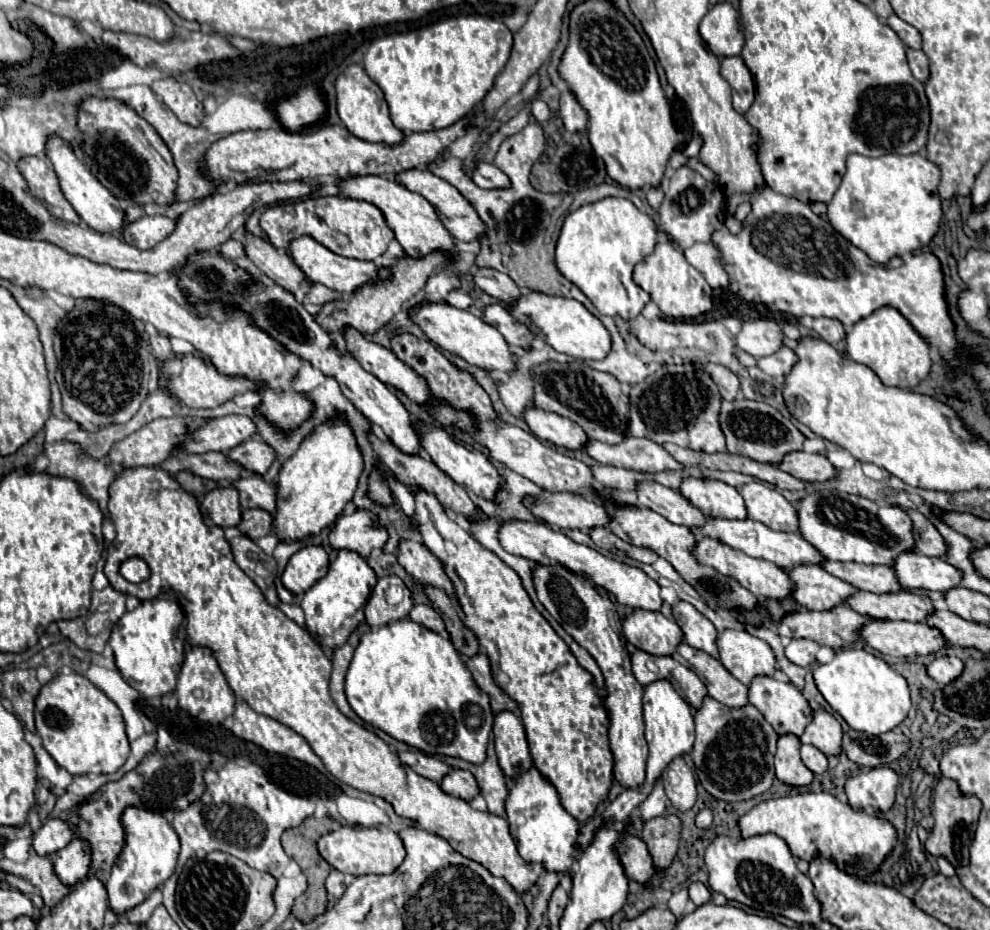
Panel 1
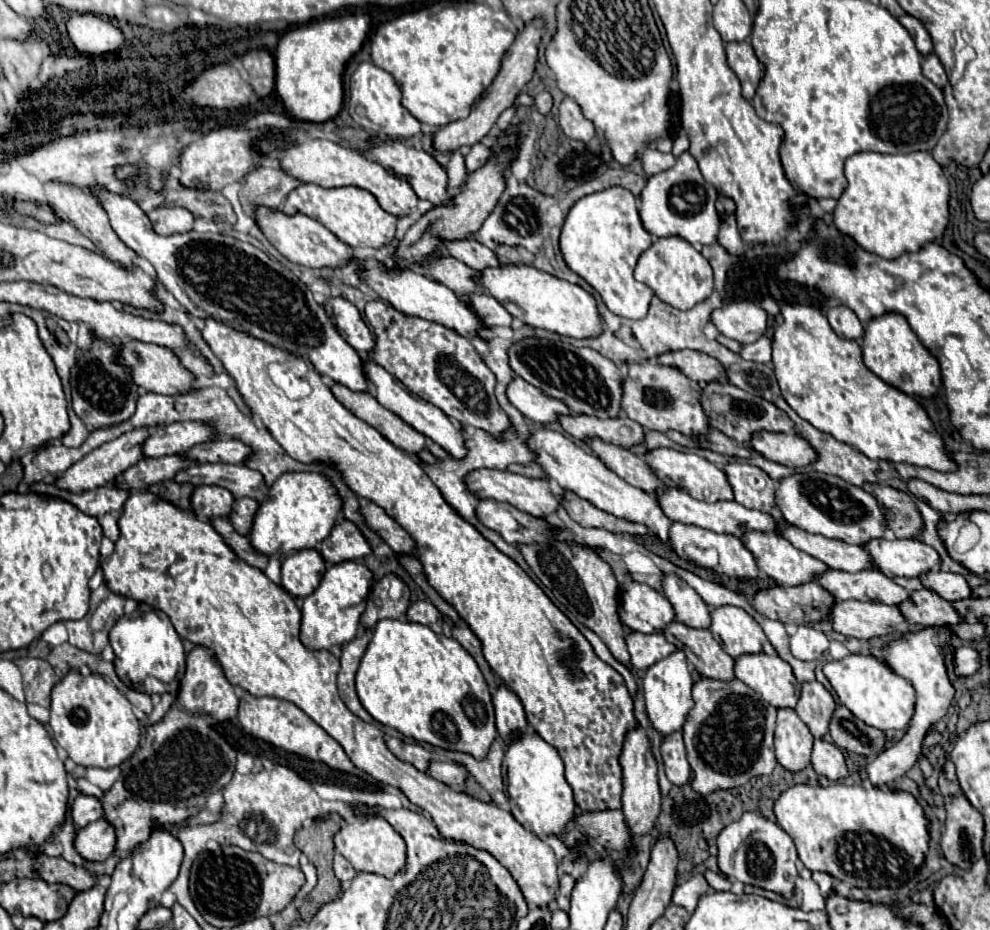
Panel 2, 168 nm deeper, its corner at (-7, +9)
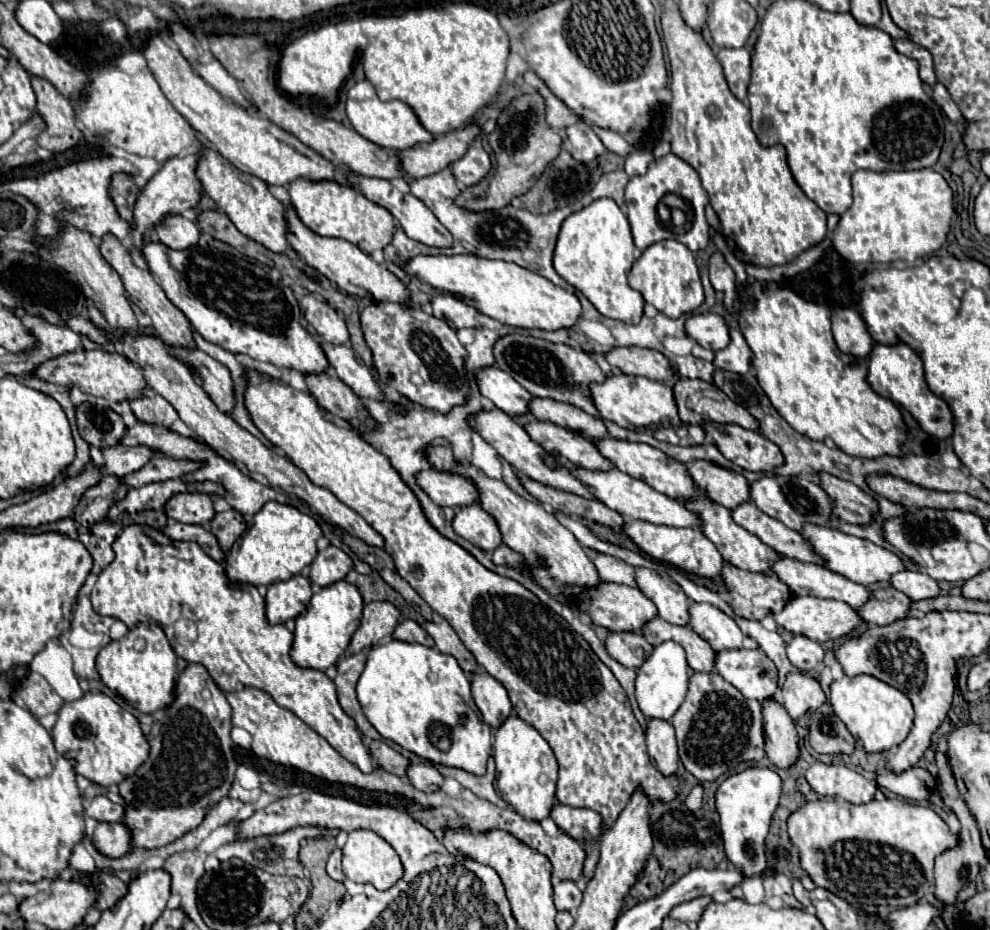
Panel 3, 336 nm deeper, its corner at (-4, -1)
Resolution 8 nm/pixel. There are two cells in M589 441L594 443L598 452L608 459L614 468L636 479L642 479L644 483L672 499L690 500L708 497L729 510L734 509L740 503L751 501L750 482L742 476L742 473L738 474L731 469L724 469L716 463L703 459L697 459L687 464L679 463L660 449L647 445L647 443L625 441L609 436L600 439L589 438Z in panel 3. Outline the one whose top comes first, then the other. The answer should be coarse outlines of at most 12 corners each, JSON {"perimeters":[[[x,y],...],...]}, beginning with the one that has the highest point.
{"perimeters":[[[589,438],[614,468],[676,500],[705,498],[647,443]],[[703,459],[688,462],[696,489],[726,509],[751,501],[742,473]]]}

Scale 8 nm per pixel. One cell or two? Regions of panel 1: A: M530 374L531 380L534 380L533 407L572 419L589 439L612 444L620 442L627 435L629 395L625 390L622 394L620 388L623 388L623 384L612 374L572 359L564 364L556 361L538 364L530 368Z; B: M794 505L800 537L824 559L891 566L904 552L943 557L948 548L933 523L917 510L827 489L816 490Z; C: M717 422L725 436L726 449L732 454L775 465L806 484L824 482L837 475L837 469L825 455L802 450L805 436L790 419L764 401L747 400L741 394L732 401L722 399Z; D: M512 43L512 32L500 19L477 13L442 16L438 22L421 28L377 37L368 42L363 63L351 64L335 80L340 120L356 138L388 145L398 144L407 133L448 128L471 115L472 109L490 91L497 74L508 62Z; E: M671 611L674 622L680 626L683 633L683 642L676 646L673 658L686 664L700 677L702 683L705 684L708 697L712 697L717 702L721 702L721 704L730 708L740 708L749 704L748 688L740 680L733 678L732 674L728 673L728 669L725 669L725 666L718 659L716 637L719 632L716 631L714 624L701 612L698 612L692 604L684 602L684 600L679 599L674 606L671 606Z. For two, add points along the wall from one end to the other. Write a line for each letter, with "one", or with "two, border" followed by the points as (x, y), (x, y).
A: one
B: two, border (905, 509), (904, 511), (909, 517), (913, 530), (913, 548), (915, 550)
C: two, border (801, 450), (789, 451), (774, 464)
D: two, border (362, 64), (367, 74), (383, 93), (391, 121), (405, 134)
E: two, border (683, 642), (685, 641), (717, 658)

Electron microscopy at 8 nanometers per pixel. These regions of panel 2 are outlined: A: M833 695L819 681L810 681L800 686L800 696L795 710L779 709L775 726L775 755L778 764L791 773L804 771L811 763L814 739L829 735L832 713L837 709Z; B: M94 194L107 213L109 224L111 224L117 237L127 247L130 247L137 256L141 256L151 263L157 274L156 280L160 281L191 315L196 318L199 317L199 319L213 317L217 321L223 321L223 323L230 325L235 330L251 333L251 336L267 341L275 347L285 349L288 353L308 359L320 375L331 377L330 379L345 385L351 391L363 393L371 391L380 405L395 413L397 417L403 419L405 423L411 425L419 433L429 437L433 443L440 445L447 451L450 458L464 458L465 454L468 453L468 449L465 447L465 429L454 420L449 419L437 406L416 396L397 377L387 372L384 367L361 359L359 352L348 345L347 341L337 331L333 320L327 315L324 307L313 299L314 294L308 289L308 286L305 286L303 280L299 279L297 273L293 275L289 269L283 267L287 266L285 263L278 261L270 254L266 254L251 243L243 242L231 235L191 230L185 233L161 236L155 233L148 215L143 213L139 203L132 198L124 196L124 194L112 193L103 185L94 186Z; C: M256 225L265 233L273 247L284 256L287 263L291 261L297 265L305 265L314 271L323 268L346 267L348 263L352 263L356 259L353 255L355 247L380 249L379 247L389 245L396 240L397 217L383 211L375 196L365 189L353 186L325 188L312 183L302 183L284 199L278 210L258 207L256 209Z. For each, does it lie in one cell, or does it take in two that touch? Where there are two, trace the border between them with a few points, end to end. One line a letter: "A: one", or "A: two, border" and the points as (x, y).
A: two, border (794, 710), (804, 724), (814, 738)
B: two, border (365, 360), (364, 371), (371, 390)
C: two, border (277, 210), (289, 215), (301, 212), (318, 220), (352, 249)

